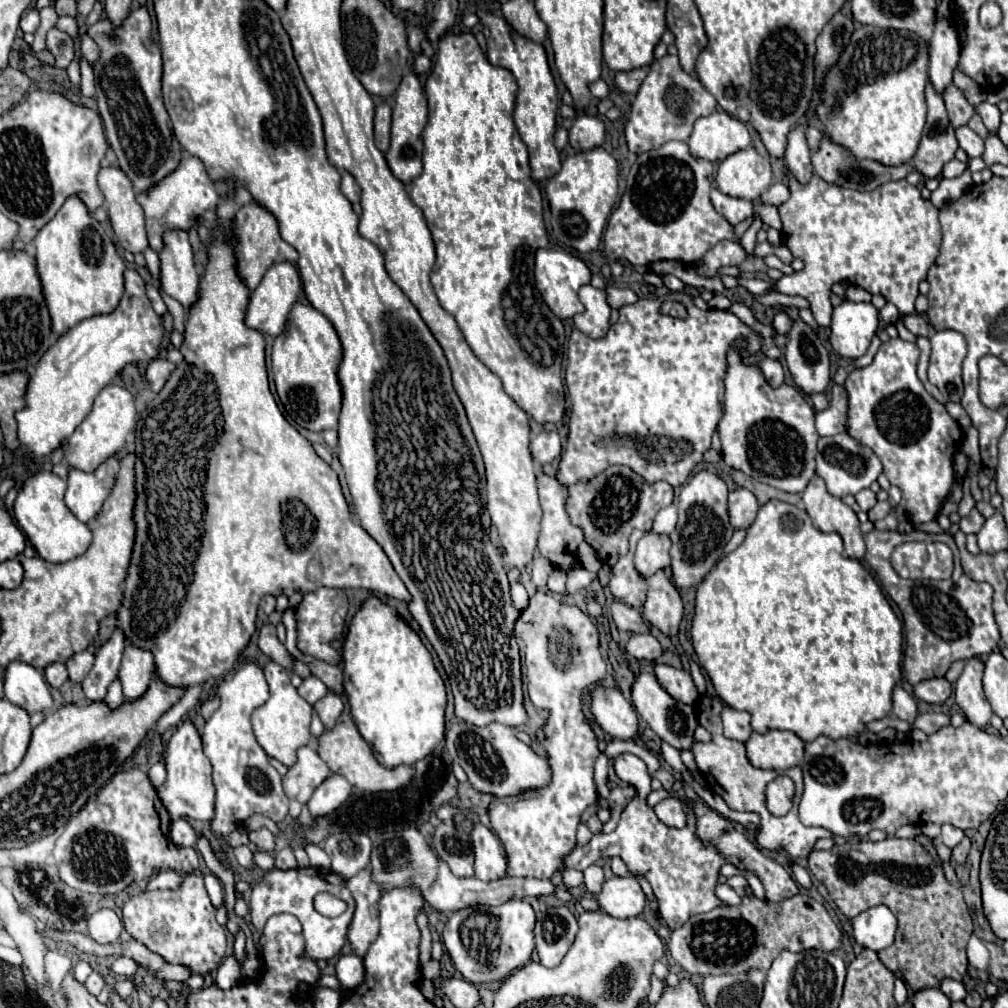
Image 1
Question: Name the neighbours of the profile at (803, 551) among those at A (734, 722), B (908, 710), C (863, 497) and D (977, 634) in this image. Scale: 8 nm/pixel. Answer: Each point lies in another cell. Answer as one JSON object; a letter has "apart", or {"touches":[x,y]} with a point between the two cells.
{"A":{"touches":[742,710]},"B":{"touches":[891,698]},"C":"apart","D":{"touches":[903,647]}}

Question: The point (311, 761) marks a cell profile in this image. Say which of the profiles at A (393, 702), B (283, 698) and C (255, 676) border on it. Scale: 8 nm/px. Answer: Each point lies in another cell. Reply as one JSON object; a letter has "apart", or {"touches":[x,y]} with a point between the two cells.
{"A":"apart","B":{"touches":[296,754]},"C":{"touches":[283,789]}}

